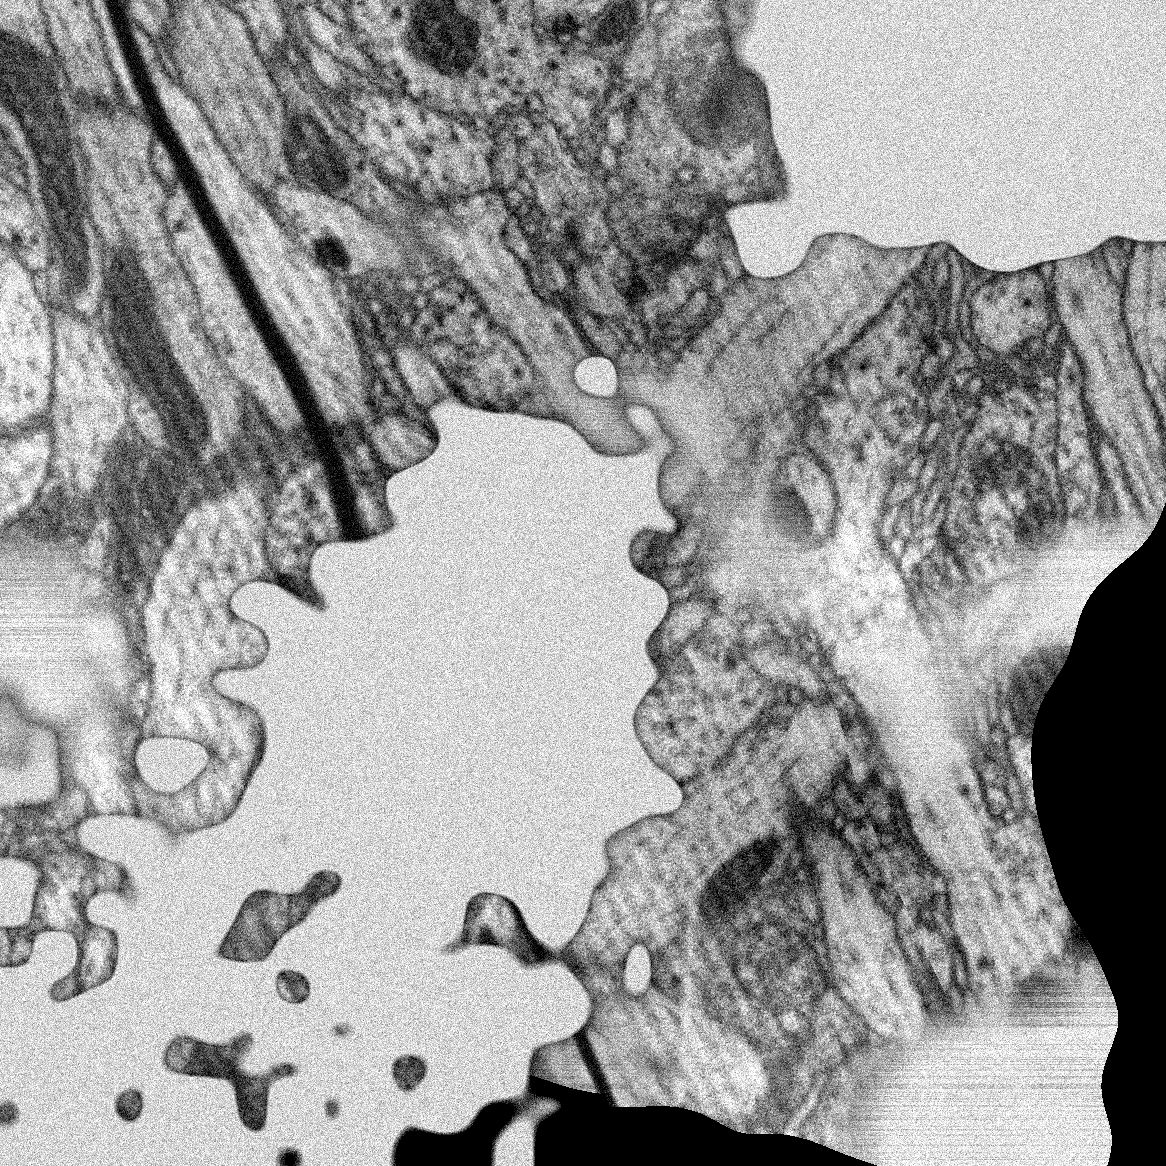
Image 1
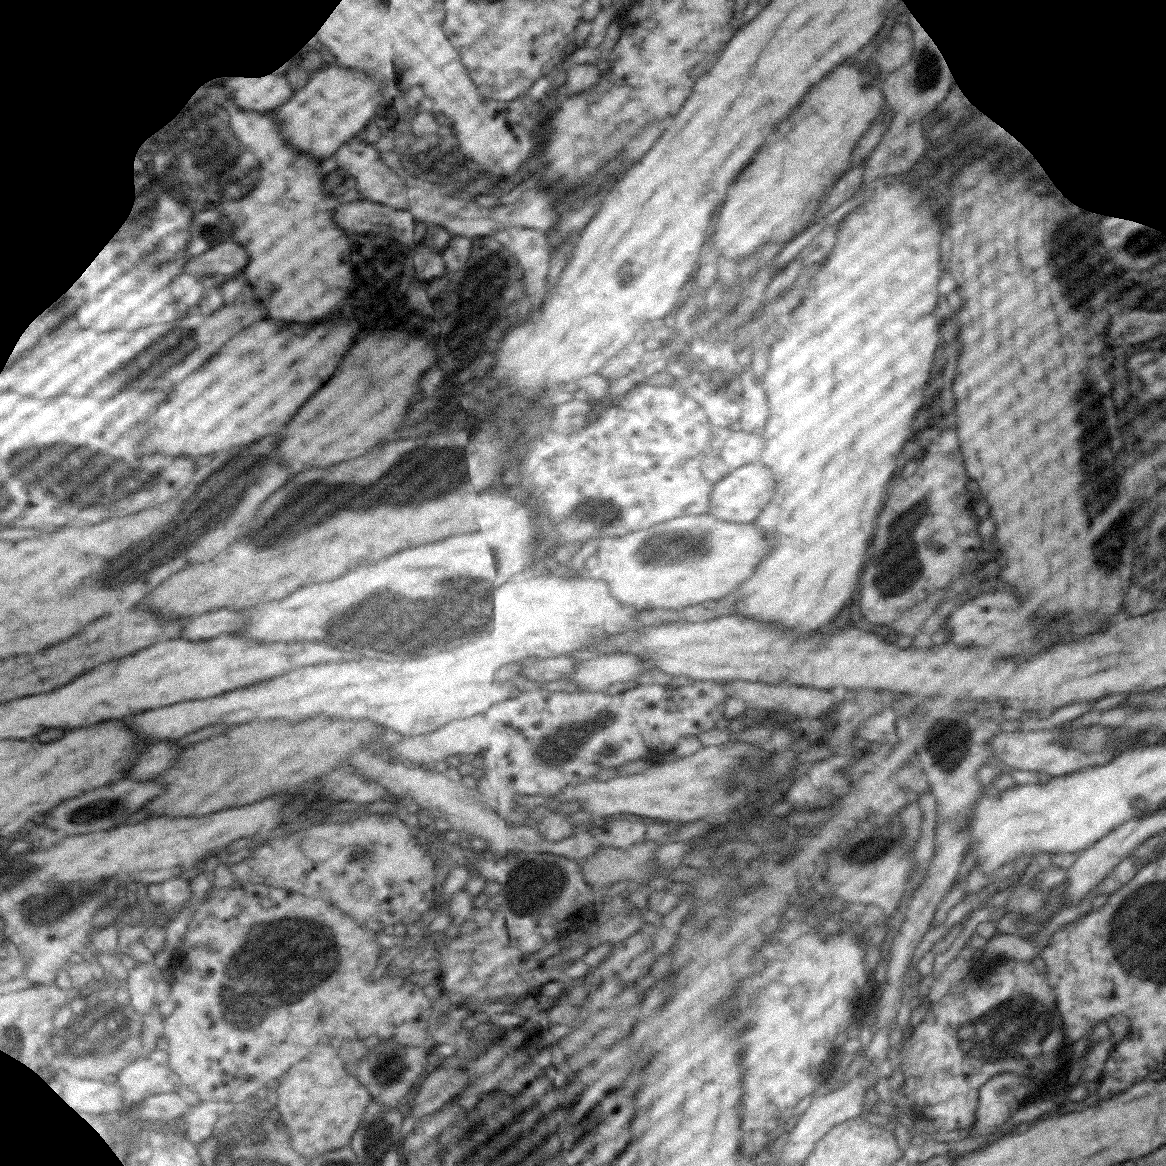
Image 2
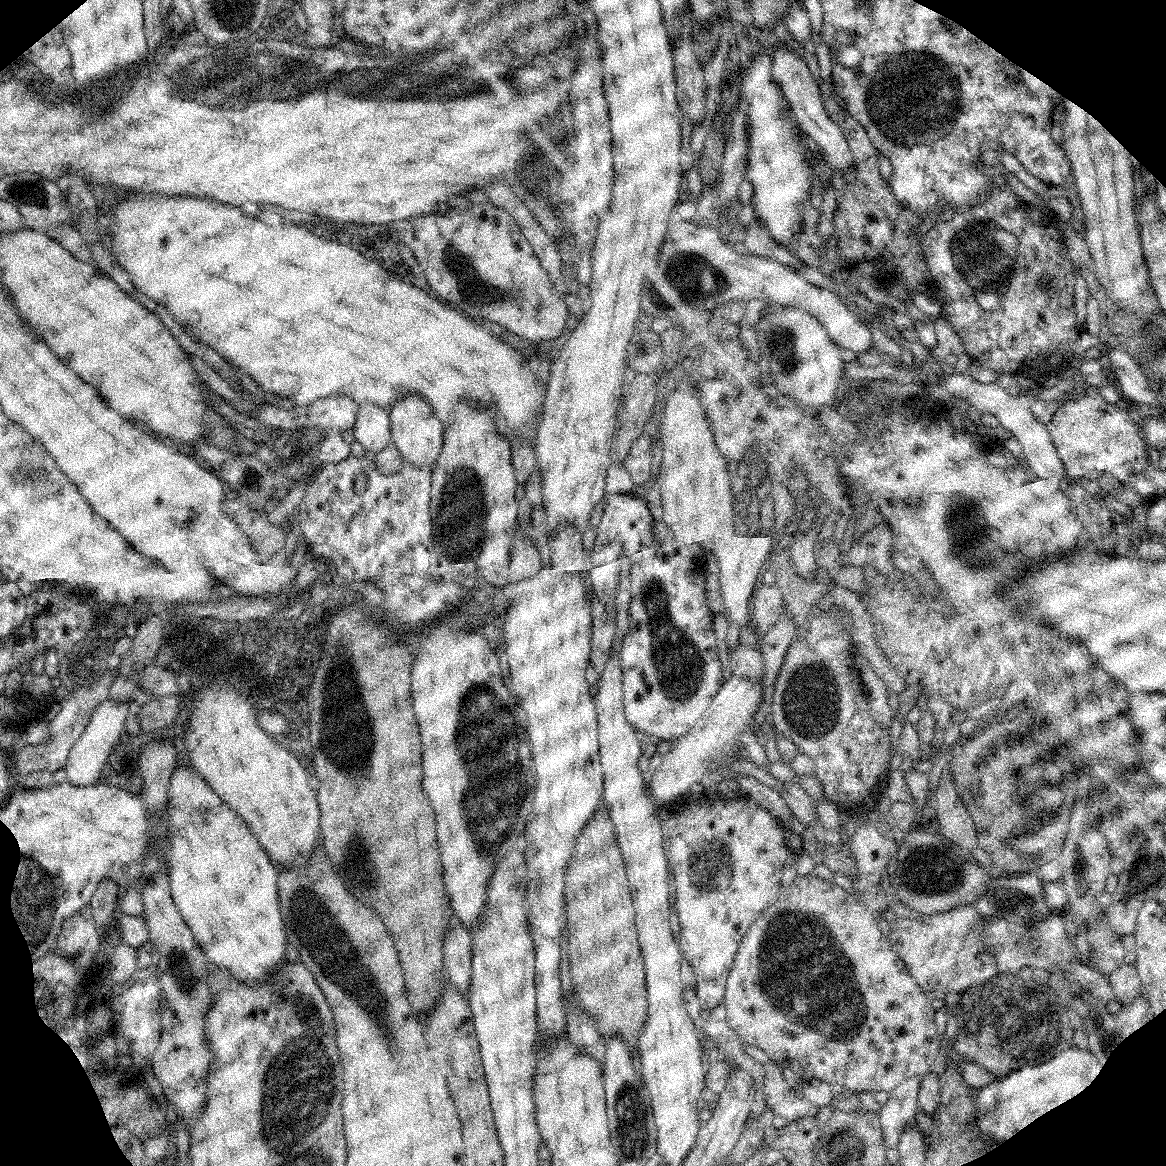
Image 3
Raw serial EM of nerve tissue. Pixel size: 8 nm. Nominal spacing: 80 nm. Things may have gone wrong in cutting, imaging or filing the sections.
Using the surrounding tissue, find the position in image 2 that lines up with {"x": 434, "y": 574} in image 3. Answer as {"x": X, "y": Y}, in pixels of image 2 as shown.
{"x": 605, "y": 495}

